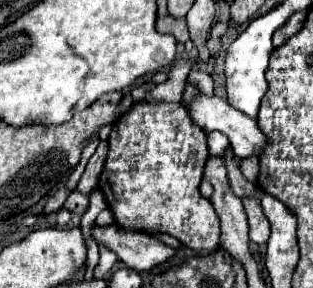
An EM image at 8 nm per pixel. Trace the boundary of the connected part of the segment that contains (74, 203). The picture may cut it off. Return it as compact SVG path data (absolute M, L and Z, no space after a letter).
M72 191L68 195L68 199L64 201L64 207L70 211L70 213L76 213L76 215L82 215L86 209L88 209L88 195L80 193L80 191Z

